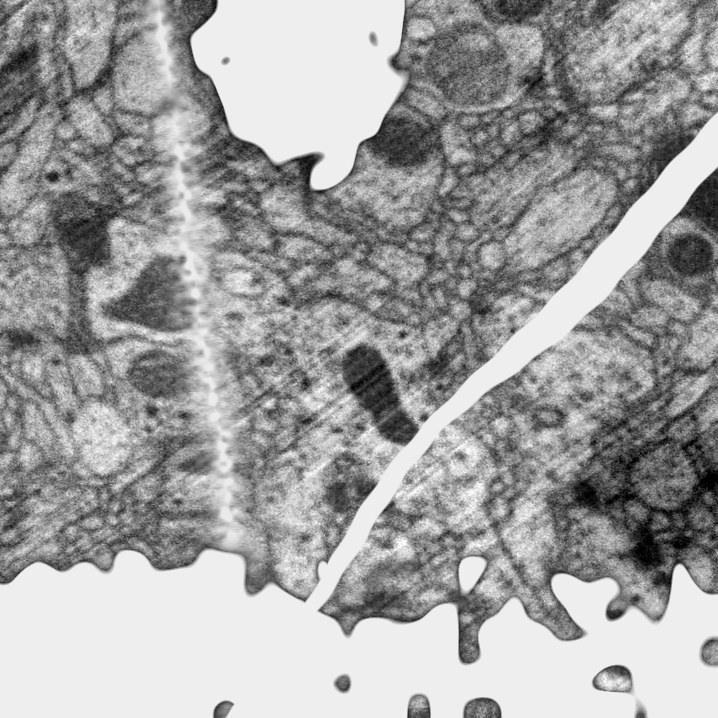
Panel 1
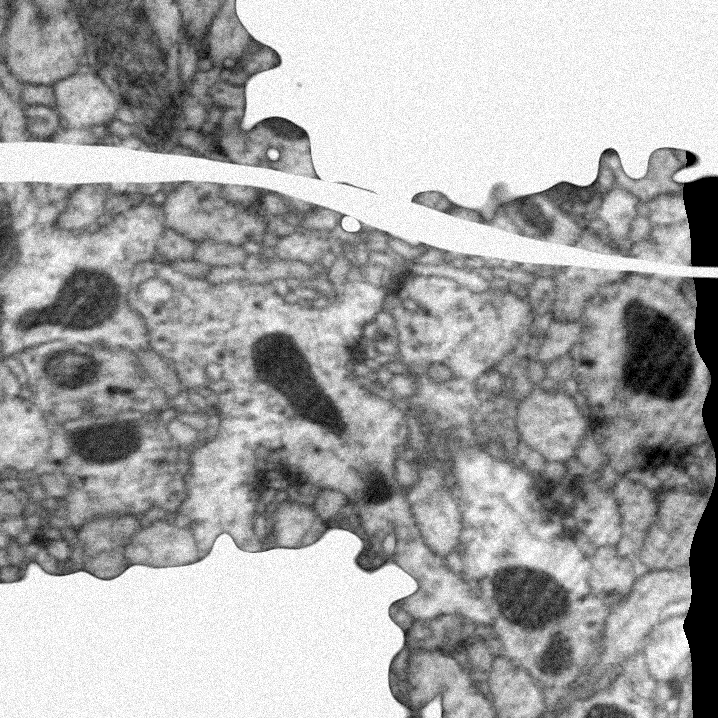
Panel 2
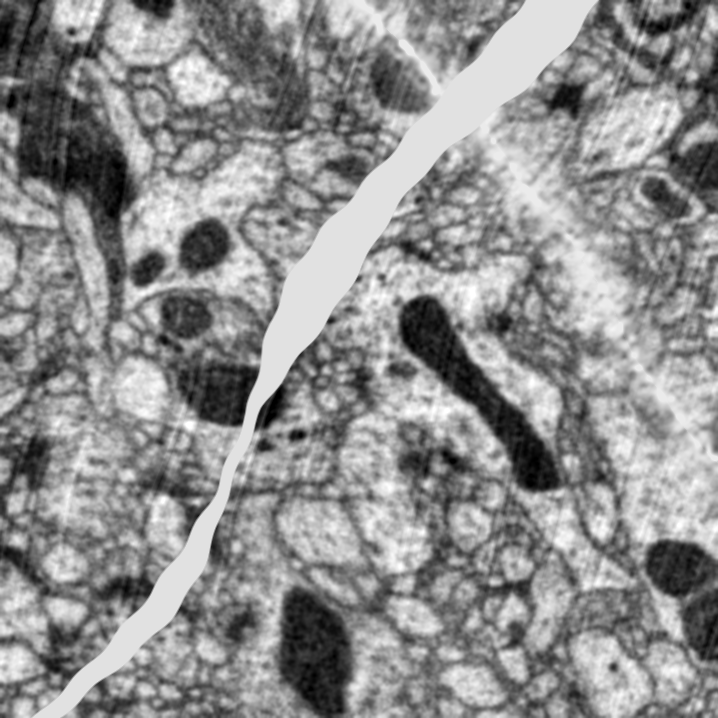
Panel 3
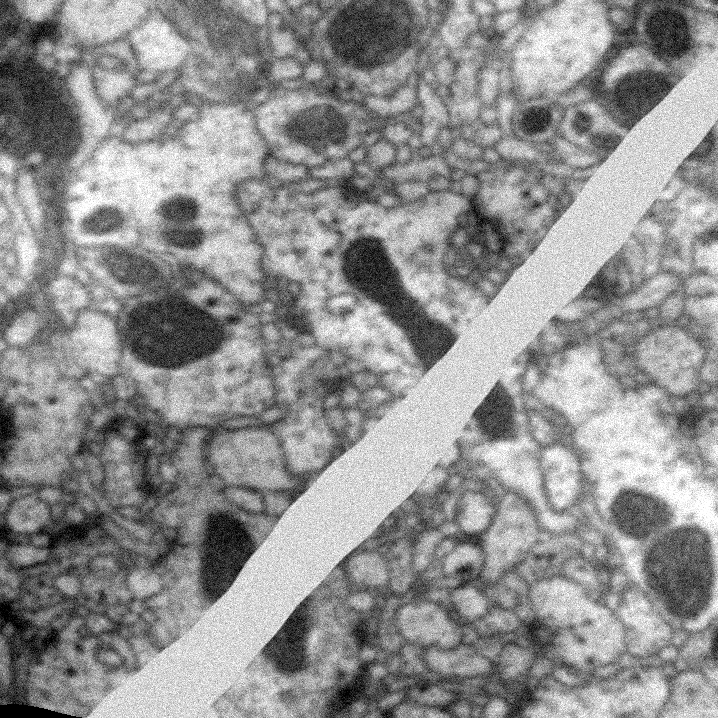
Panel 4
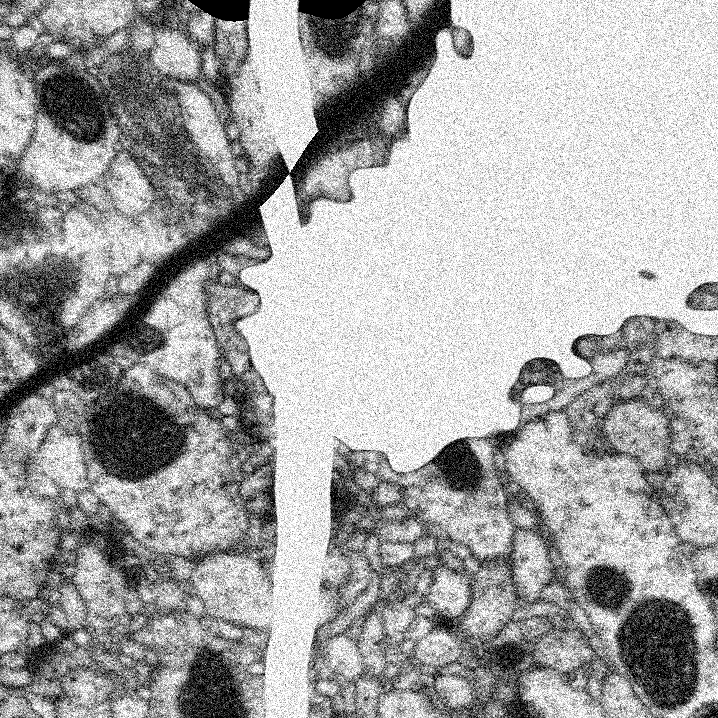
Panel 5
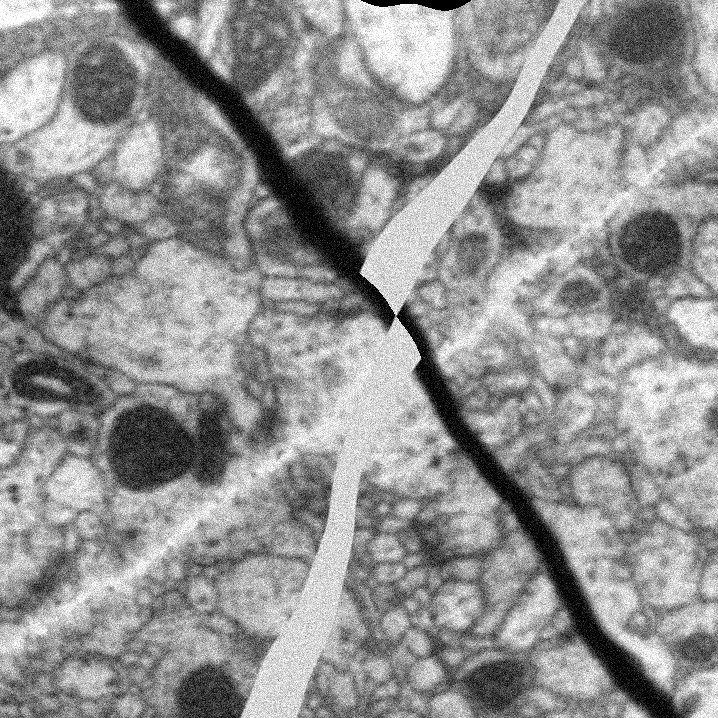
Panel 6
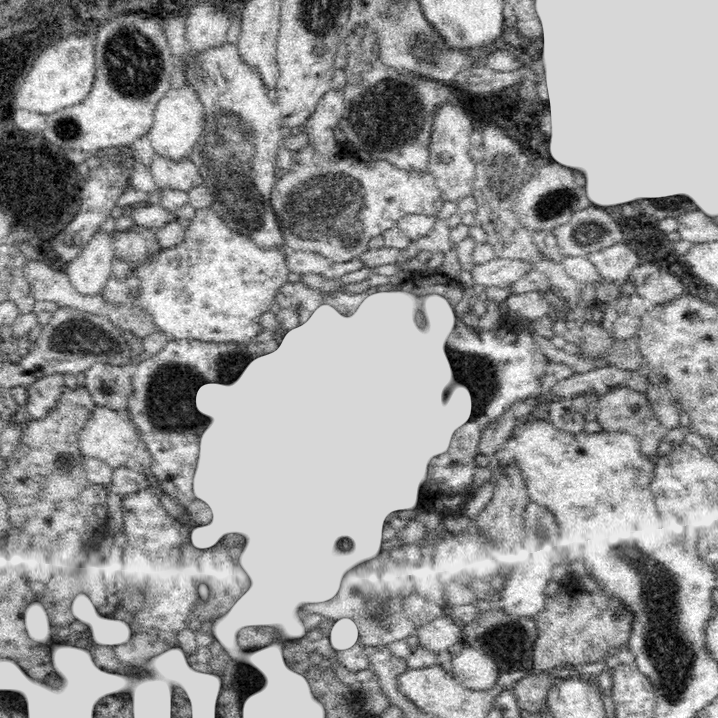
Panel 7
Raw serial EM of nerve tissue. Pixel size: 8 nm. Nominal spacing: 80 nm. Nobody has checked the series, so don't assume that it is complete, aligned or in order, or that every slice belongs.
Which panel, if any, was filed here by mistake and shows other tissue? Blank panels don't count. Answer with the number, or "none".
none

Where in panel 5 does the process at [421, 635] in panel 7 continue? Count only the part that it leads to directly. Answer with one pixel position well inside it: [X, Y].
[441, 649]

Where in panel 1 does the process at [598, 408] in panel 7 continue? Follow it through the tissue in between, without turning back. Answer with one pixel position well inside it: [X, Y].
[664, 477]

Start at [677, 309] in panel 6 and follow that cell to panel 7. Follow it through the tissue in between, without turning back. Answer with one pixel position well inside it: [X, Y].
[717, 263]

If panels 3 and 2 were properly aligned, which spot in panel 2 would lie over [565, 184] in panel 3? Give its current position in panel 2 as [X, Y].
[435, 198]

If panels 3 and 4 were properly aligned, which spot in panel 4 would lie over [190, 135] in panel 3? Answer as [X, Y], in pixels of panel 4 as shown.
[151, 96]

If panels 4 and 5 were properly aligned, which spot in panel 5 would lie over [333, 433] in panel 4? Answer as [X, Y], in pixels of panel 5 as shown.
[355, 553]

